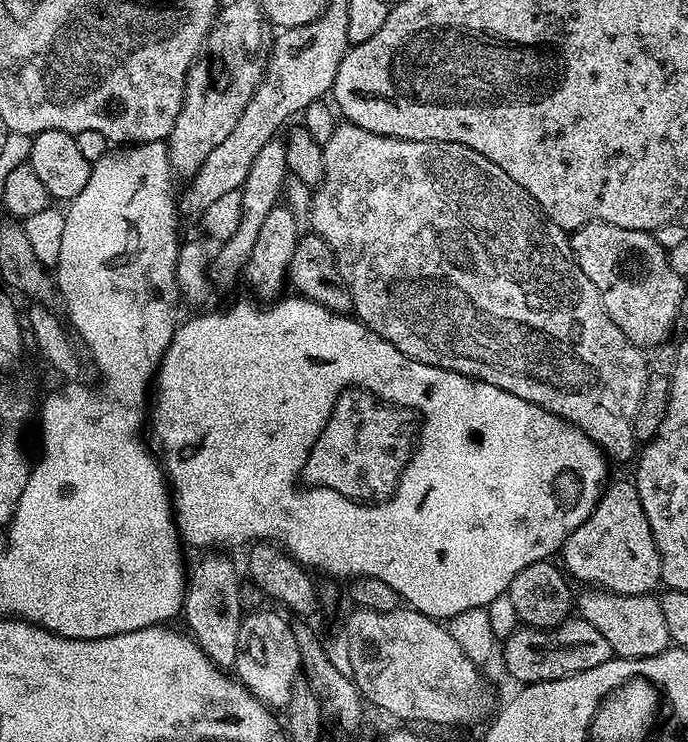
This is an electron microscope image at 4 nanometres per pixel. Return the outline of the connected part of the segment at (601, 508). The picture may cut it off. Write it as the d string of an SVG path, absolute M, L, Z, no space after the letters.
M631 479L609 483L605 487L596 509L570 534L562 549L563 567L573 581L581 580L584 586L595 586L606 592L617 592L623 596L647 596L653 591L655 584L661 583L660 555L654 542L654 534L650 530L650 522L646 518L646 510L642 506L642 498L638 498L638 490Z

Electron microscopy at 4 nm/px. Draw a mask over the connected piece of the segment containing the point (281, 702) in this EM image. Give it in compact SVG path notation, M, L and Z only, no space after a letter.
M257 610L249 612L241 622L239 652L234 665L235 675L240 683L245 684L251 692L263 703L273 710L287 709L292 697L291 687L284 688L284 640L286 644L286 620L279 616L281 613L268 612L269 610Z

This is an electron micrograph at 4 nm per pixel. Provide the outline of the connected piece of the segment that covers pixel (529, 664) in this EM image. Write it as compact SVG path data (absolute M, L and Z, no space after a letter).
M579 618L563 620L557 628L547 630L517 626L509 636L503 637L502 656L503 652L505 670L514 679L520 680L521 685L550 682L574 674L582 674L582 670L602 666L602 662L611 660L614 656L610 642L606 642L606 637L599 630L594 630L590 622Z

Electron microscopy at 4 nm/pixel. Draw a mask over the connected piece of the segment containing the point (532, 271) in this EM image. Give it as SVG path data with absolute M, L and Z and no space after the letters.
M347 122L337 123L334 134L330 136L330 142L323 144L325 158L325 174L324 179L319 183L318 187L312 193L312 228L311 231L315 235L326 238L326 242L330 246L330 250L334 250L334 258L336 265L340 268L342 278L346 282L346 286L352 295L352 306L355 315L367 328L372 328L382 338L386 338L386 342L390 342L398 350L402 350L402 354L406 354L410 358L414 358L423 364L430 366L438 366L445 368L451 372L457 372L463 376L473 376L476 380L482 382L490 382L490 386L498 386L502 390L510 390L510 394L518 394L518 398L526 398L526 402L534 402L538 406L542 406L546 410L550 410L554 415L569 420L575 428L580 428L583 432L600 447L605 457L609 461L628 460L631 461L638 452L638 441L634 434L634 418L640 409L640 403L644 397L644 385L648 383L650 369L648 369L648 360L643 356L641 349L629 340L626 333L618 327L610 318L610 314L606 314L606 306L602 306L602 298L598 294L598 290L594 286L594 282L590 282L590 278L586 278L586 274L582 274L582 270L578 266L578 262L572 256L572 245L570 236L565 229L560 228L550 217L545 214L538 206L538 202L526 190L522 190L522 186L518 186L518 182L514 182L510 178L510 174L506 174L506 170L502 170L498 166L494 166L494 162L490 162L490 158L486 158L482 154L478 154L478 150L470 150L470 146L462 146L458 142L438 142L437 140L403 140L397 136L383 136L382 134L374 134L370 130L362 130L358 126Z

